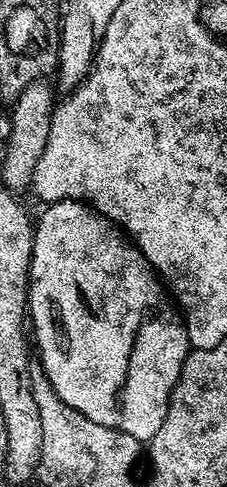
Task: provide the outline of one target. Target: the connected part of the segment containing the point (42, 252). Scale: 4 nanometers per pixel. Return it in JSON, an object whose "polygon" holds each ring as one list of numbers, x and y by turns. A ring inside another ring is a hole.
{"polygon":[[53,202,43,207,40,219,34,222,34,233,32,236,32,263,28,269,28,313,30,319,30,334,36,337,36,350,40,367,50,380,54,392,70,404,82,416,94,420,94,424,106,424,115,430,126,432,134,436,140,443,147,443,148,439,162,428,162,420,166,420,166,408,172,395,174,384,182,372,182,364,189,352,188,330,185,328,177,307,160,306,166,298,166,290,162,285,152,265,144,259,138,247,132,245,131,241,118,229,116,223,97,214,87,202]]}

